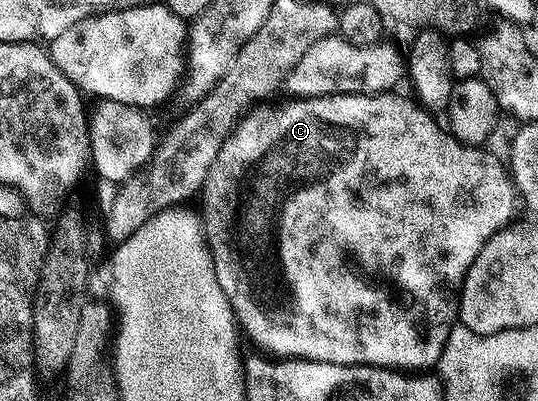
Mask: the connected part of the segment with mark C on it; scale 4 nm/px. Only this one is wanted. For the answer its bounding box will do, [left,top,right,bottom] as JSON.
[200,92,520,372]

